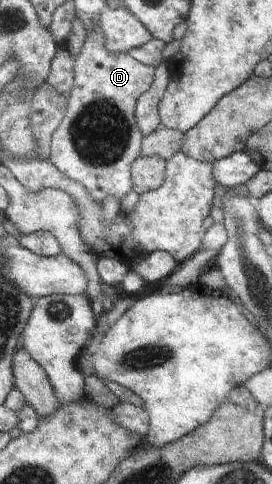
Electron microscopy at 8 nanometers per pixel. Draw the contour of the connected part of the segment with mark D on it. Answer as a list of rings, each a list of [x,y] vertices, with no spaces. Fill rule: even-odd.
[[[94,27],[91,31],[87,30],[86,39],[75,57],[74,64],[74,85],[70,92],[70,99],[68,100],[68,109],[66,110],[65,116],[61,121],[61,124],[54,130],[51,142],[50,142],[50,155],[48,158],[49,162],[52,162],[63,174],[66,174],[71,180],[78,182],[87,189],[87,192],[100,203],[107,196],[115,197],[121,200],[124,196],[133,190],[132,187],[132,176],[131,176],[131,165],[133,161],[138,157],[142,156],[142,140],[143,136],[135,120],[135,105],[139,100],[139,97],[149,90],[151,83],[153,82],[154,75],[156,74],[156,68],[141,64],[137,59],[134,59],[127,53],[111,54],[107,52],[103,42],[102,30],[99,27]]]

